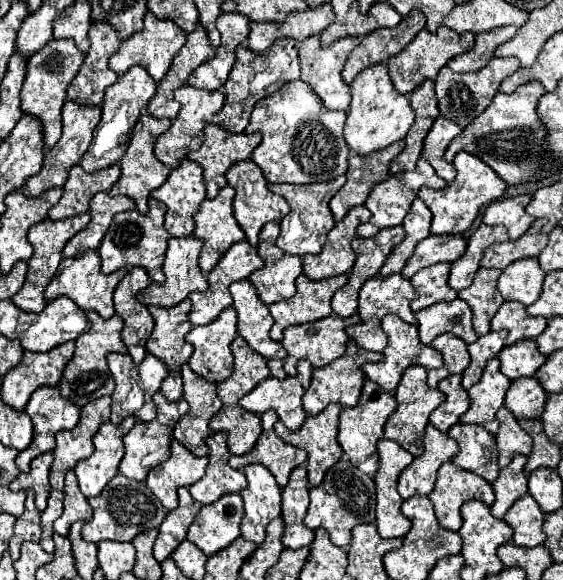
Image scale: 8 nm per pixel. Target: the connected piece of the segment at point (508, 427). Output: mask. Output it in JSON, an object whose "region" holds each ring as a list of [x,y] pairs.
{"region":[[[503,406],[497,412],[497,420],[501,422],[501,428],[495,436],[497,442],[497,450],[499,450],[499,468],[505,468],[507,462],[511,462],[511,458],[515,454],[523,454],[529,456],[531,454],[531,444],[533,438],[521,430],[521,426],[517,424],[517,420],[513,418],[513,414]]]}

